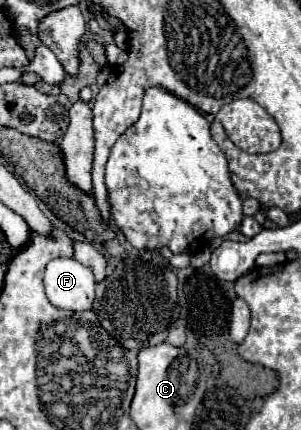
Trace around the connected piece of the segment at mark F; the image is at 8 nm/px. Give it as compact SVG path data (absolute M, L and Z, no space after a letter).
M73 258L51 260L45 268L45 294L63 310L91 310L95 284L93 272Z

